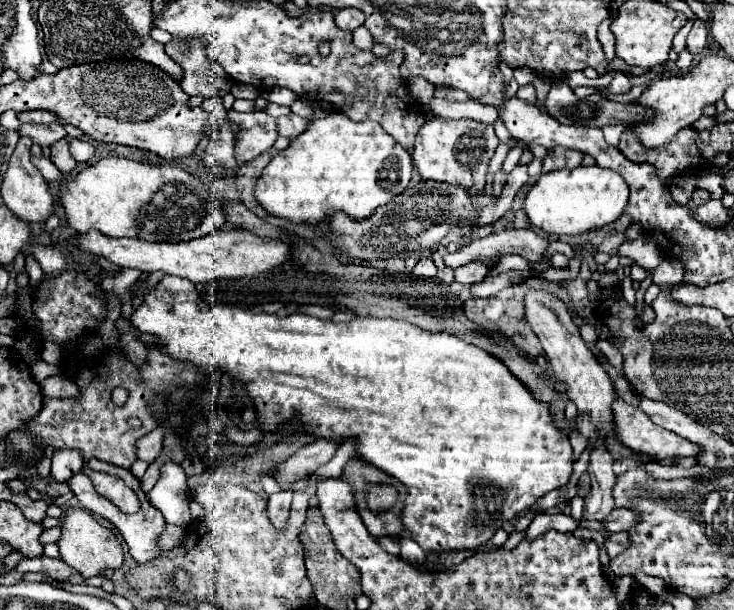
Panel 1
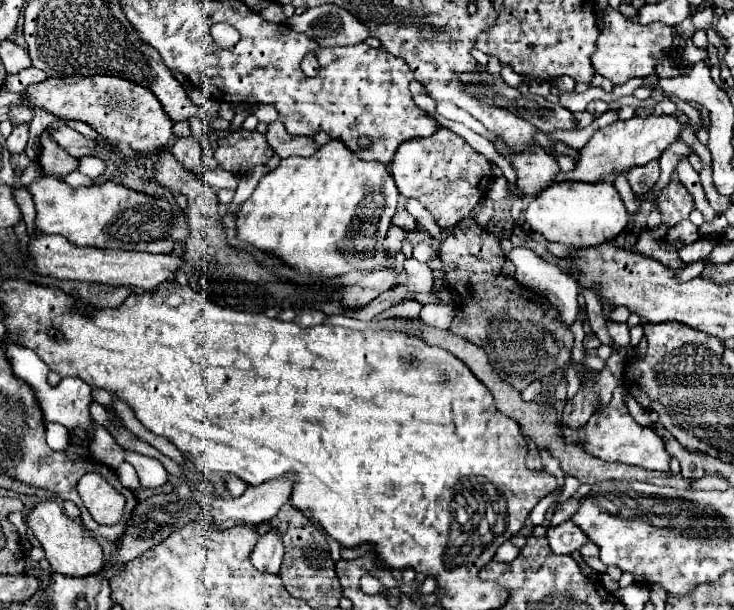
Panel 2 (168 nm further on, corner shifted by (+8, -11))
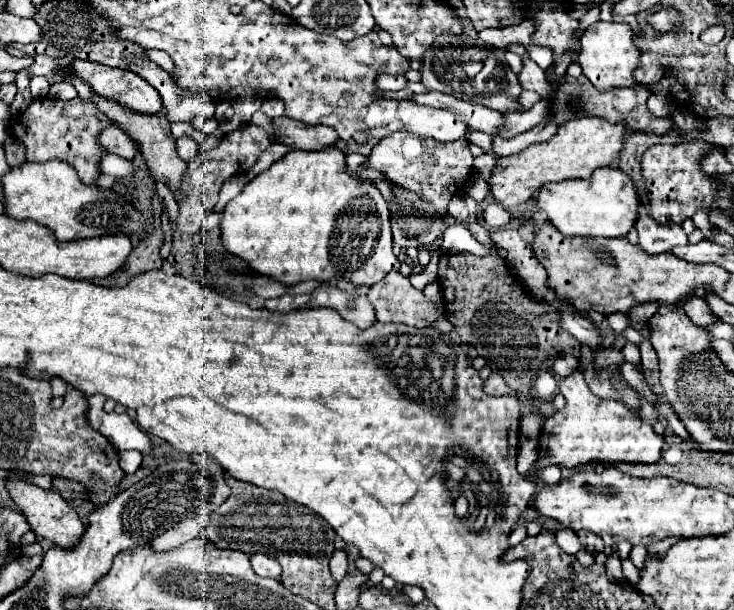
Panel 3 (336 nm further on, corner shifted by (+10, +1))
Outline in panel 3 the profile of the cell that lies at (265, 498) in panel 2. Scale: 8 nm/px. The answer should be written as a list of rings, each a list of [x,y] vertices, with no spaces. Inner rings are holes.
[[[208,514],[208,516],[196,516],[196,518],[190,518],[190,520],[182,520],[180,524],[176,524],[174,528],[166,530],[162,536],[158,536],[156,540],[150,542],[152,548],[156,550],[172,550],[192,538],[198,538],[200,532],[204,530],[204,524],[208,524],[208,520],[212,518],[214,514]]]

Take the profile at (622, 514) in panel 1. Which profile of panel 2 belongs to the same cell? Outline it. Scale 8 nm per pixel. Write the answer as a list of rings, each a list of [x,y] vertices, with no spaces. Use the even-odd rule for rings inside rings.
[[[562,522],[558,526],[548,528],[548,542],[554,554],[572,554],[580,550],[582,544],[586,544],[586,536],[582,536],[582,530],[576,524]]]

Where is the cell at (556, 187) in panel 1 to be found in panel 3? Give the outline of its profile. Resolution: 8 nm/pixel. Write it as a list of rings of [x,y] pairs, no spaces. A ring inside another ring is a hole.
[[[598,168],[590,178],[572,178],[552,182],[540,188],[536,196],[538,208],[546,212],[552,224],[564,236],[600,236],[618,238],[626,236],[638,218],[638,192],[634,182],[618,168]]]

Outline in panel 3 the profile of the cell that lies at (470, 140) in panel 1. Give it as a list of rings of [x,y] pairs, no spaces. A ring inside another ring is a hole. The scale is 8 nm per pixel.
[[[394,132],[392,136],[380,140],[380,144],[376,144],[368,156],[366,166],[384,172],[398,186],[416,192],[424,202],[434,204],[442,216],[448,214],[450,200],[458,194],[464,194],[466,182],[474,176],[474,156],[466,138],[454,142],[438,142],[422,136],[412,136],[408,132]]]

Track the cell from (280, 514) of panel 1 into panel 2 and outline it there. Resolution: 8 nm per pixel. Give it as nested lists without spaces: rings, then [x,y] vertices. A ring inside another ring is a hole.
[[[270,530],[268,534],[264,534],[258,540],[256,548],[250,554],[250,560],[256,570],[266,572],[266,574],[278,574],[280,564],[282,564],[282,556],[284,556],[282,540],[276,530]]]

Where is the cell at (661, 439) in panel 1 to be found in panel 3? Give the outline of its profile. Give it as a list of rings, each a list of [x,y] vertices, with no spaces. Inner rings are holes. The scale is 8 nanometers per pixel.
[[[581,345],[579,367],[562,380],[560,394],[566,398],[566,406],[546,418],[538,440],[540,458],[536,468],[544,468],[550,464],[562,464],[574,468],[578,464],[588,462],[656,462],[662,456],[664,436],[656,434],[650,424],[646,424],[636,410],[626,408],[622,402],[604,400],[594,396],[586,383],[580,367],[594,360],[594,353],[585,345]]]

